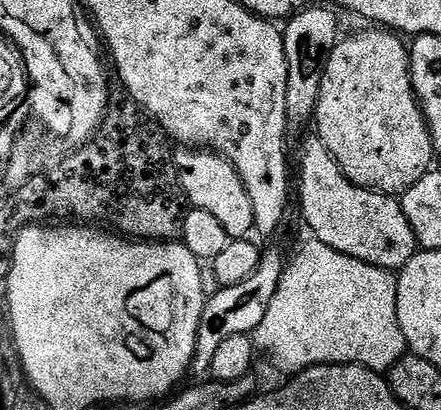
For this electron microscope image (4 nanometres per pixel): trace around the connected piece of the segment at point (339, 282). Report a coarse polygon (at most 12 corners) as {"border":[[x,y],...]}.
{"border":[[307,239],[255,328],[281,372],[409,353],[392,270]]}

